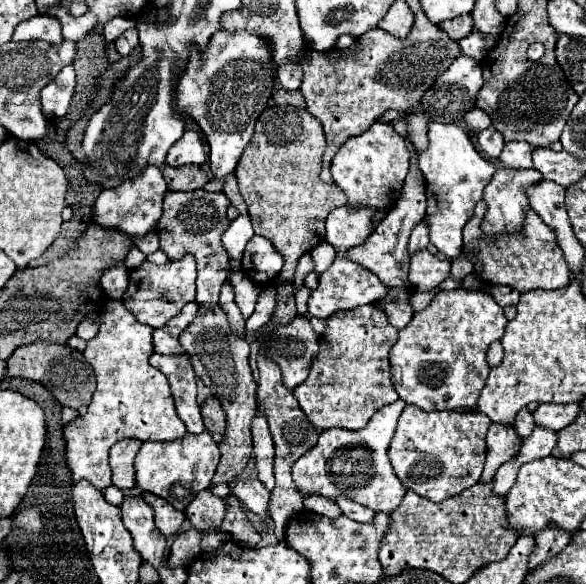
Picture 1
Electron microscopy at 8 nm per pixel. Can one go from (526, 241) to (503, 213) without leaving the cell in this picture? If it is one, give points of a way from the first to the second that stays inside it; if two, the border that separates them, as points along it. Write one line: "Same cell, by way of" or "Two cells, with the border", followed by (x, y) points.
Two cells, with the border (489, 239), (495, 241), (496, 237), (505, 237), (506, 235), (521, 233), (523, 231), (523, 224), (525, 218), (527, 218), (529, 210), (532, 209)

